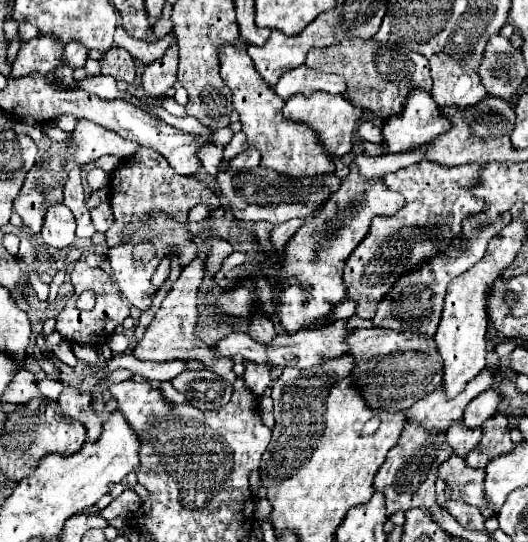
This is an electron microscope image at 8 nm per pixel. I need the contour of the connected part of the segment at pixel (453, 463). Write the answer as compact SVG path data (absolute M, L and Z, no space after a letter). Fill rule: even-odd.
M454 455L438 469L438 479L442 479L452 489L452 499L462 499L474 507L482 507L486 503L484 493L484 469L470 469L466 467L464 457Z

